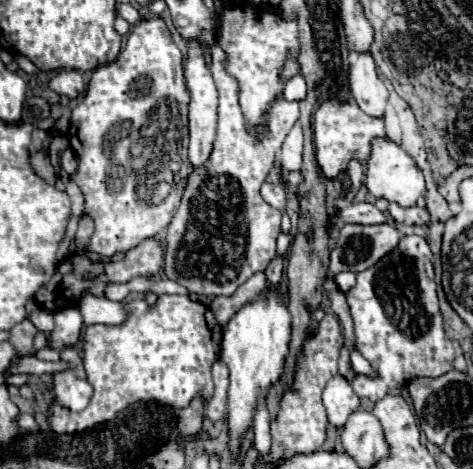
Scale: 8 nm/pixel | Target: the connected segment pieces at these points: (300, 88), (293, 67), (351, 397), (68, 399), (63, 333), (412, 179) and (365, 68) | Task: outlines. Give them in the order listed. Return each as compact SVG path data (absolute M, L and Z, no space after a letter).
M290 80L284 88L284 98L286 100L302 100L306 96L306 84L304 80Z
M292 52L288 54L288 60L284 62L284 68L282 68L282 78L284 80L290 80L290 78L294 78L294 76L298 76L300 74L300 68L298 68L298 62L296 62L296 56L292 56Z
M336 374L326 384L322 400L324 400L326 412L328 412L328 420L336 428L344 426L348 416L354 410L358 410L358 406L360 406L360 398L356 396L356 392L352 392L350 382L344 376L340 376L340 374Z
M64 370L54 374L54 398L72 412L80 412L92 398L92 386L86 380L76 378L72 370Z
M64 308L64 312L54 314L54 330L50 332L48 346L54 350L70 348L78 342L82 330L82 314L78 308Z
M376 138L372 142L372 156L366 170L366 188L374 198L384 198L388 202L398 202L400 206L416 206L424 200L426 184L416 162L394 142L386 138Z
M356 52L350 58L350 90L356 104L370 116L384 116L388 90L376 74L376 64L370 52Z

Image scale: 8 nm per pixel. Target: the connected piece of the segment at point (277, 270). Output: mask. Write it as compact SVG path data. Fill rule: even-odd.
M274 258L270 264L268 264L268 268L266 268L266 276L268 276L268 282L270 284L280 284L280 280L282 280L282 268L284 268L284 262L282 262L282 258Z

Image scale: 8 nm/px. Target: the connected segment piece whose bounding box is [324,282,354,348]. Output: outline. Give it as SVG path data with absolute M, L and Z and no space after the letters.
M336 282L324 284L324 290L326 290L326 294L328 294L328 300L330 300L330 306L332 306L334 314L338 316L338 320L340 320L340 324L342 324L344 344L346 344L348 348L354 348L354 328L352 328L350 308L348 308L348 302L346 302L344 292L336 286Z

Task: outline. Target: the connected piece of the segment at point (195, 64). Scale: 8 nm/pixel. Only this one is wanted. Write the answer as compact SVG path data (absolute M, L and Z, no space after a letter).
M188 40L188 54L184 64L184 80L186 88L190 92L190 104L188 104L188 130L190 130L190 162L192 166L200 166L208 160L212 152L212 142L216 134L216 122L218 122L218 90L212 80L212 74L206 64L206 56L202 50L202 44L198 40Z

